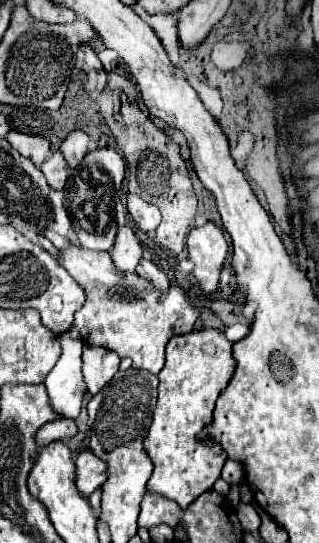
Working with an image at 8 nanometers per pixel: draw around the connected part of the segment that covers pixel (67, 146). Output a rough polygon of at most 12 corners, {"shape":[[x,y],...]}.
{"shape":[[71,131],[59,149],[71,169],[89,151],[89,135]]}

